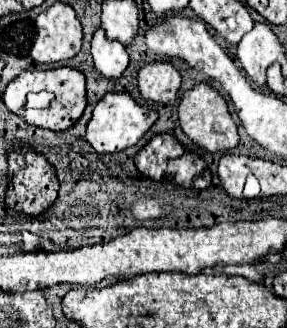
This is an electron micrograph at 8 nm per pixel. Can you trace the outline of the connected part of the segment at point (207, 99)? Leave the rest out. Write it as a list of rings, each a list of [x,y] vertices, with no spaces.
[[[198,84],[192,90],[188,90],[180,100],[178,114],[180,114],[180,126],[184,134],[206,152],[216,154],[216,152],[232,152],[238,148],[240,138],[238,138],[236,124],[228,112],[228,104],[210,84]]]

